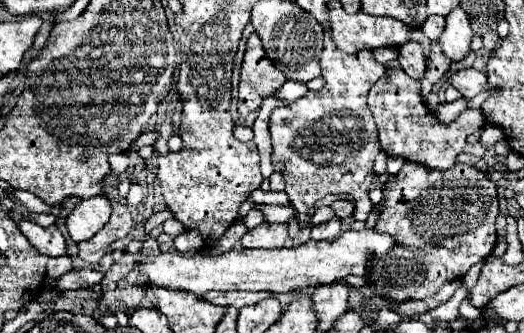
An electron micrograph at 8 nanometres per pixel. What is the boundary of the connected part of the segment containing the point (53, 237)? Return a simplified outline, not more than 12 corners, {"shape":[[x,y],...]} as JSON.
{"shape":[[17,222],[27,240],[45,256],[65,256],[57,226]]}

